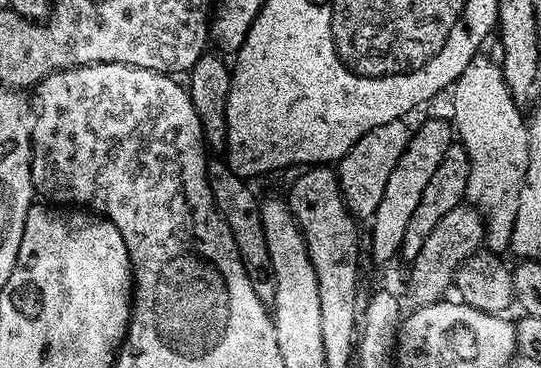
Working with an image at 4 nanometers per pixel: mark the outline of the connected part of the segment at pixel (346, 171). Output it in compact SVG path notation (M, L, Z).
M401 120L391 122L382 128L374 128L351 152L344 157L343 162L338 166L338 177L340 187L344 189L344 199L348 202L348 208L357 219L371 220L376 217L378 204L382 196L386 196L386 184L390 184L390 176L402 160L410 141L409 123Z

